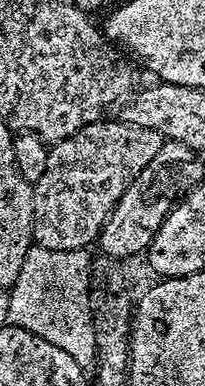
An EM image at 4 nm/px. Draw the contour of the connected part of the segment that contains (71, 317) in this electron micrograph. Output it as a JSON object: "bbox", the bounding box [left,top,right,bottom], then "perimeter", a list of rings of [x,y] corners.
{"bbox":[16,245,95,368],"perimeter":[[[34,245],[26,252],[26,260],[18,274],[16,292],[17,326],[30,331],[36,337],[64,349],[68,357],[72,357],[82,368],[89,368],[95,362],[94,331],[91,316],[88,314],[90,306],[90,254],[89,250],[61,251],[60,249],[44,249]]]}

